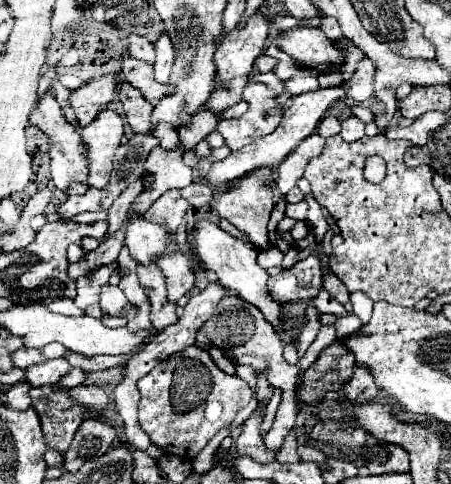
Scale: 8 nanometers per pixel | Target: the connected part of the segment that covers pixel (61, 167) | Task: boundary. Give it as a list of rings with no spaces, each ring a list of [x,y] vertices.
[[[45,91],[45,95],[41,97],[37,113],[39,113],[39,117],[35,117],[35,125],[45,135],[49,135],[49,143],[51,143],[51,149],[49,149],[49,155],[51,155],[51,179],[53,179],[55,187],[67,191],[71,182],[86,183],[87,177],[89,177],[89,167],[87,167],[85,147],[79,141],[79,131],[75,131],[73,125],[65,121],[65,117],[61,115],[61,109],[59,109],[55,97],[51,95],[51,91]]]

